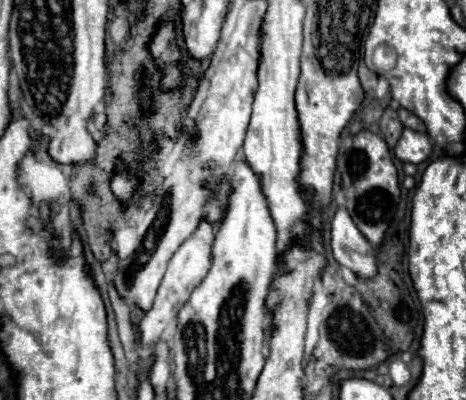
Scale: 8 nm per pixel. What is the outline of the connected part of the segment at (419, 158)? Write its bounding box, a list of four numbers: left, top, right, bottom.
[394,128,432,164]

